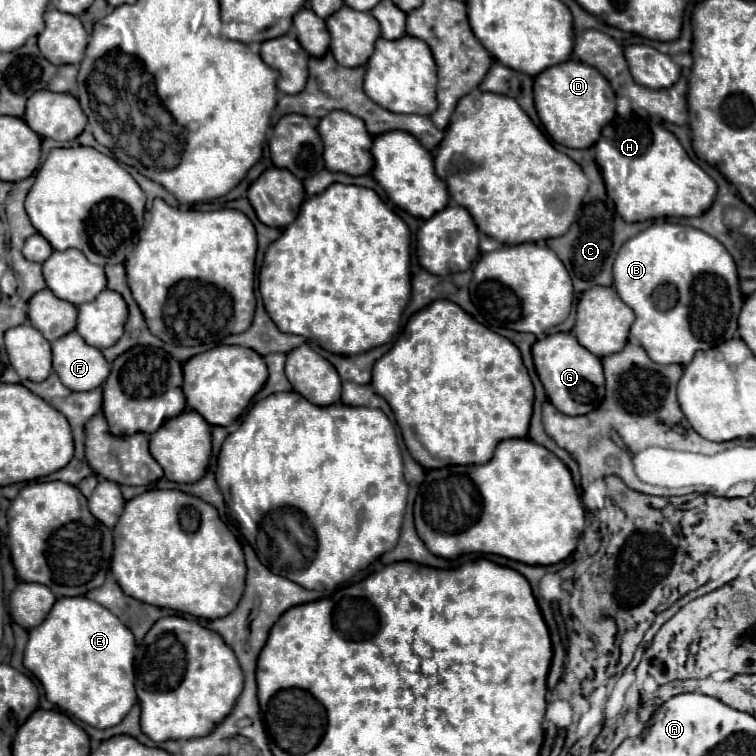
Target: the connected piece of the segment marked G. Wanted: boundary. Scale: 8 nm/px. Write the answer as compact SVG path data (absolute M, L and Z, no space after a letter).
M557 332L537 340L531 348L533 364L537 368L539 380L551 400L551 404L569 416L579 416L595 410L605 396L605 378L601 360L583 348L571 332Z

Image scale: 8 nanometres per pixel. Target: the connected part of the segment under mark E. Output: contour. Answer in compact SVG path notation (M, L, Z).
M77 596L77 598L59 598L53 604L49 616L37 628L29 630L29 642L25 646L23 664L43 684L49 702L53 702L63 712L75 716L77 720L93 728L111 728L125 718L125 714L137 700L133 686L135 680L133 658L135 658L135 638L129 632L129 628L95 600Z

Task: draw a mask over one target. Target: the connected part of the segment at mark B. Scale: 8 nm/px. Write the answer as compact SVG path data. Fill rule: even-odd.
M657 222L627 240L613 264L613 288L637 316L631 326L631 334L657 364L687 366L697 350L709 350L723 344L737 332L737 316L743 306L737 266L721 242L697 228Z

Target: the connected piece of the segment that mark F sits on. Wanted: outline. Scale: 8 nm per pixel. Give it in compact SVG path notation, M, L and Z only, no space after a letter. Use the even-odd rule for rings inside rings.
M73 330L53 342L53 370L69 390L93 390L105 382L111 366L99 348L85 344L85 340L81 340L81 336Z

